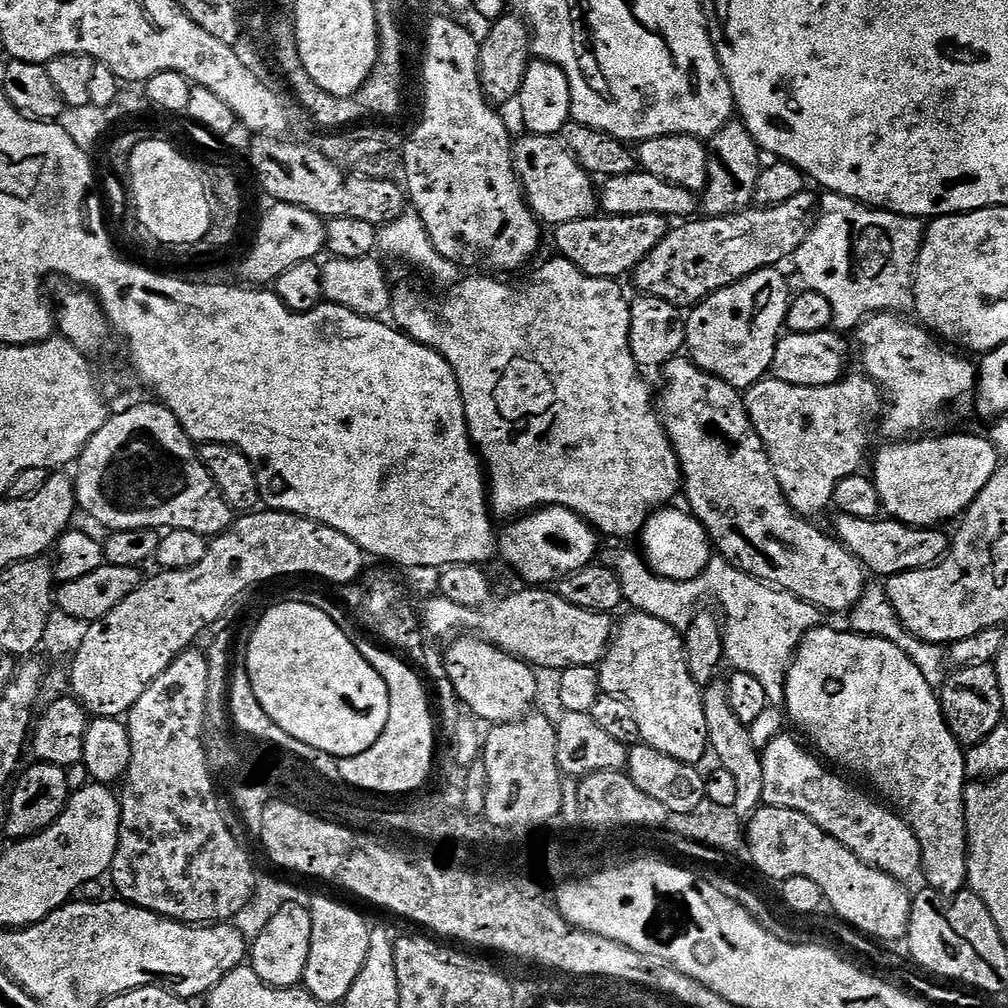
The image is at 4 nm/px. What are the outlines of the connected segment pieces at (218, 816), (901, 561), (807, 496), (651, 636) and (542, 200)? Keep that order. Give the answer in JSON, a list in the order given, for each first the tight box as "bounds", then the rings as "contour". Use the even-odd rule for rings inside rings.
[{"bounds":[110,646,258,924],"contour":[[[193,646],[186,652],[180,653],[176,661],[171,664],[134,702],[134,706],[126,713],[126,723],[128,725],[128,737],[130,738],[130,766],[128,773],[124,775],[122,787],[119,789],[118,799],[120,801],[120,837],[116,853],[112,859],[110,877],[112,884],[116,887],[115,895],[121,900],[127,900],[130,904],[137,904],[139,908],[150,910],[154,914],[163,916],[165,920],[177,920],[183,924],[218,924],[221,922],[235,921],[237,914],[246,902],[250,901],[254,894],[255,880],[258,868],[252,865],[252,856],[240,845],[238,837],[232,833],[232,828],[228,825],[228,820],[224,817],[224,812],[220,809],[220,800],[216,797],[216,784],[212,781],[213,769],[207,762],[206,750],[203,744],[204,728],[207,721],[207,678],[209,677],[209,665],[203,651],[199,647]]]},{"bounds":[835,515,950,578],"contour":[[[837,515],[835,539],[839,540],[869,573],[881,578],[897,576],[903,572],[913,572],[932,568],[939,564],[950,551],[949,533],[939,527],[912,528],[891,518],[863,520]]]},{"bounds":[743,375,882,518],"contour":[[[845,375],[839,384],[817,388],[790,386],[790,382],[765,378],[743,393],[748,417],[758,438],[762,438],[770,466],[774,470],[774,478],[778,478],[778,486],[782,486],[786,502],[790,502],[794,511],[805,518],[816,518],[824,507],[832,504],[832,495],[838,482],[857,475],[863,469],[860,467],[868,452],[868,427],[875,420],[877,423],[882,412],[880,385],[875,380],[868,379],[867,375],[852,375]]]},{"bounds":[598,610,710,765],"contour":[[[632,610],[628,614],[621,624],[619,621],[608,645],[608,651],[598,665],[600,690],[626,698],[626,702],[634,706],[634,714],[638,717],[640,740],[643,743],[654,746],[654,750],[662,750],[662,754],[670,754],[670,758],[678,758],[678,762],[699,765],[700,759],[704,755],[707,757],[710,752],[706,734],[704,693],[701,685],[696,684],[694,678],[690,678],[684,653],[684,637],[675,628],[658,618],[651,617],[649,613]]]},{"bounds":[512,134,598,225],"contour":[[[524,134],[512,146],[512,161],[528,205],[536,219],[545,225],[574,222],[578,218],[595,216],[598,212],[598,188],[593,177],[572,157],[560,136]],[[548,223],[548,224],[547,224]]]}]

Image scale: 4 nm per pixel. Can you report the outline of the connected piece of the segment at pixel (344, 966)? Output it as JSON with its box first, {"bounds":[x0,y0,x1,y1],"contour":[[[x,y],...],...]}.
{"bounds":[303,896,372,1006],"contour":[[[316,896],[310,901],[312,913],[313,934],[310,936],[310,952],[303,977],[303,987],[318,1002],[325,1006],[343,1005],[346,994],[350,994],[350,986],[362,974],[362,966],[366,966],[366,954],[370,950],[370,934],[372,928],[364,921],[364,916],[360,912],[355,912],[348,904],[343,904],[340,900],[331,900],[328,896]]]}

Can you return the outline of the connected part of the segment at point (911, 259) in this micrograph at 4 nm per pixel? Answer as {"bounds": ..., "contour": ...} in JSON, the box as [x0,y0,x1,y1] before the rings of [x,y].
{"bounds":[794,192,926,333],"contour":[[[824,192],[818,200],[816,224],[806,242],[796,251],[794,265],[804,279],[803,287],[809,292],[823,294],[834,310],[833,325],[841,333],[859,329],[869,316],[877,314],[904,314],[915,305],[912,285],[916,274],[916,259],[924,242],[926,224],[915,216],[900,216],[882,208],[870,208],[836,192]]]}

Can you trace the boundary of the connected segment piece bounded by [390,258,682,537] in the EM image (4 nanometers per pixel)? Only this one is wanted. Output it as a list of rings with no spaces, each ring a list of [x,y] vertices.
[[[555,258],[556,260],[548,260],[536,273],[532,276],[529,284],[520,284],[515,288],[512,284],[503,284],[503,279],[497,278],[492,274],[468,274],[459,282],[451,285],[447,289],[448,297],[445,300],[431,300],[428,296],[423,296],[420,292],[415,292],[412,288],[396,288],[394,299],[390,309],[391,319],[394,321],[395,327],[399,328],[404,335],[409,336],[412,340],[417,340],[420,344],[432,348],[439,356],[444,356],[450,367],[456,371],[458,378],[458,386],[460,387],[460,397],[464,403],[464,421],[468,424],[468,434],[472,437],[472,443],[482,461],[483,467],[486,469],[487,479],[490,481],[490,508],[497,517],[512,516],[508,518],[519,518],[529,512],[534,512],[538,508],[550,508],[553,504],[574,510],[581,516],[583,520],[588,521],[597,533],[608,536],[632,536],[637,535],[638,529],[648,519],[649,515],[665,506],[671,505],[675,496],[679,497],[682,492],[682,477],[680,475],[680,463],[676,457],[676,451],[673,450],[671,442],[668,440],[668,432],[664,429],[664,421],[660,418],[657,401],[654,399],[654,388],[647,384],[642,377],[642,369],[636,365],[630,350],[630,300],[624,297],[624,292],[619,288],[615,279],[607,280],[606,278],[594,278],[588,276],[582,270],[578,270],[569,260],[563,258]]]

